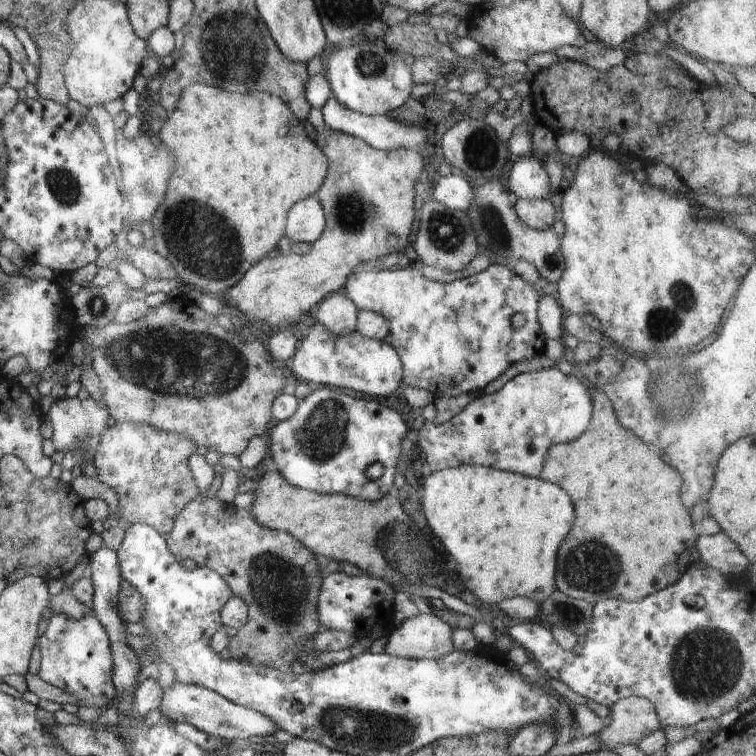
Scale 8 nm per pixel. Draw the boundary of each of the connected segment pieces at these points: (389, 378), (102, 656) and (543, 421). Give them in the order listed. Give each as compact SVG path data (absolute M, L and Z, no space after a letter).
M320 321L310 327L309 334L298 342L288 372L296 381L315 386L354 390L368 396L390 396L403 382L400 355L387 339L368 338L358 331L335 335Z
M65 613L53 614L44 634L37 640L40 646L39 675L44 682L70 693L78 706L110 706L117 696L113 685L113 658L108 633L95 613L79 620Z
M556 367L522 373L512 377L496 392L482 392L462 412L442 424L425 421L418 432L417 444L432 471L459 467L461 464L480 465L538 478L547 450L552 445L572 443L584 434L591 421L592 403L591 387L578 374L564 374Z

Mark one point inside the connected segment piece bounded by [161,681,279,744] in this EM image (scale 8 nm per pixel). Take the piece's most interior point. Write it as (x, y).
(203, 708)

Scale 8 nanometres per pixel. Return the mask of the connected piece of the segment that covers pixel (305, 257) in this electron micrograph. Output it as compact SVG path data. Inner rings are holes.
M325 127L316 132L316 136L324 138L320 150L328 156L328 174L324 184L317 190L316 196L323 206L325 229L320 238L313 242L312 250L307 254L266 256L257 262L234 286L229 286L223 298L230 306L239 310L243 321L254 323L257 320L270 326L289 326L297 322L300 314L313 309L314 304L323 301L328 295L344 289L351 273L361 268L366 262L374 262L386 254L400 252L408 244L410 226L414 222L414 184L422 172L422 158L416 149L398 148L378 150L364 142L361 138L339 133Z

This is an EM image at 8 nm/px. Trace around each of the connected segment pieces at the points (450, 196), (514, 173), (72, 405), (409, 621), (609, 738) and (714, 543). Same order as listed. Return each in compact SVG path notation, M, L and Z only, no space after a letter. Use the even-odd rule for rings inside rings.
M453 171L434 184L434 200L451 209L458 209L466 213L469 202L472 202L472 185L473 183L462 174Z
M536 154L515 159L508 176L508 190L516 199L548 199L552 197L543 159Z
M66 397L64 400L55 400L47 414L54 429L51 441L54 443L55 450L66 454L67 450L72 448L72 445L86 443L87 456L85 457L85 464L92 462L100 437L108 427L106 422L110 418L105 402L102 399L94 400L92 397L85 400L81 400L79 397Z
M433 612L418 613L412 618L407 618L388 635L385 653L407 659L437 659L455 650L452 631L453 628Z
M629 696L610 707L607 725L596 735L609 750L617 744L636 744L659 728L655 706L647 698Z
M700 532L697 538L697 549L701 554L702 562L726 576L746 572L750 566L746 555L734 541L727 540L724 532L714 535L704 535Z

